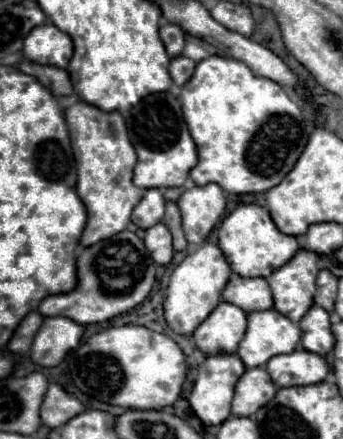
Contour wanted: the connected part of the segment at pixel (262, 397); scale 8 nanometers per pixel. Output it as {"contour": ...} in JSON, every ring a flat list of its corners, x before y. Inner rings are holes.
{"contour":[[265,367,247,369,239,383,235,385,235,397,233,397,233,409,231,413,237,417,251,417,257,409,267,405,271,397,275,397,277,387,267,377]]}

